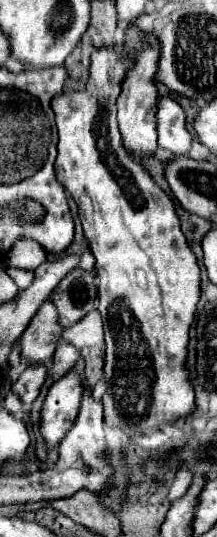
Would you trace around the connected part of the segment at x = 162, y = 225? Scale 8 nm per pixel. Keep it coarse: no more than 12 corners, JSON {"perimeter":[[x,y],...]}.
{"perimeter":[[129,59],[53,97],[57,179],[97,259],[105,423],[195,411],[201,271],[123,145]]}

